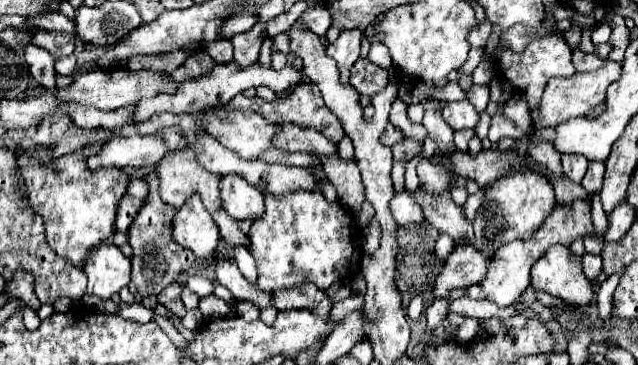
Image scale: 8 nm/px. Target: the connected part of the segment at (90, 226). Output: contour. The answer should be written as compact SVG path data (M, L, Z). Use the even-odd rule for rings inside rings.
M49 117L45 125L37 127L35 137L23 137L17 147L16 156L21 175L25 179L29 203L33 209L45 219L45 231L47 231L47 241L55 249L55 253L73 265L81 265L85 259L85 253L93 249L93 245L101 245L105 239L111 237L113 233L113 221L115 221L115 211L117 211L117 201L121 199L121 193L125 193L125 183L129 181L129 175L123 169L117 167L99 167L99 169L89 169L86 165L87 157L92 153L101 151L103 141L107 141L104 133L80 130L85 136L89 136L88 144L74 155L61 156L49 167L45 164L37 163L39 159L31 159L27 154L29 147L37 145L53 145L57 143L69 127L73 129L71 121L61 121L61 117Z

